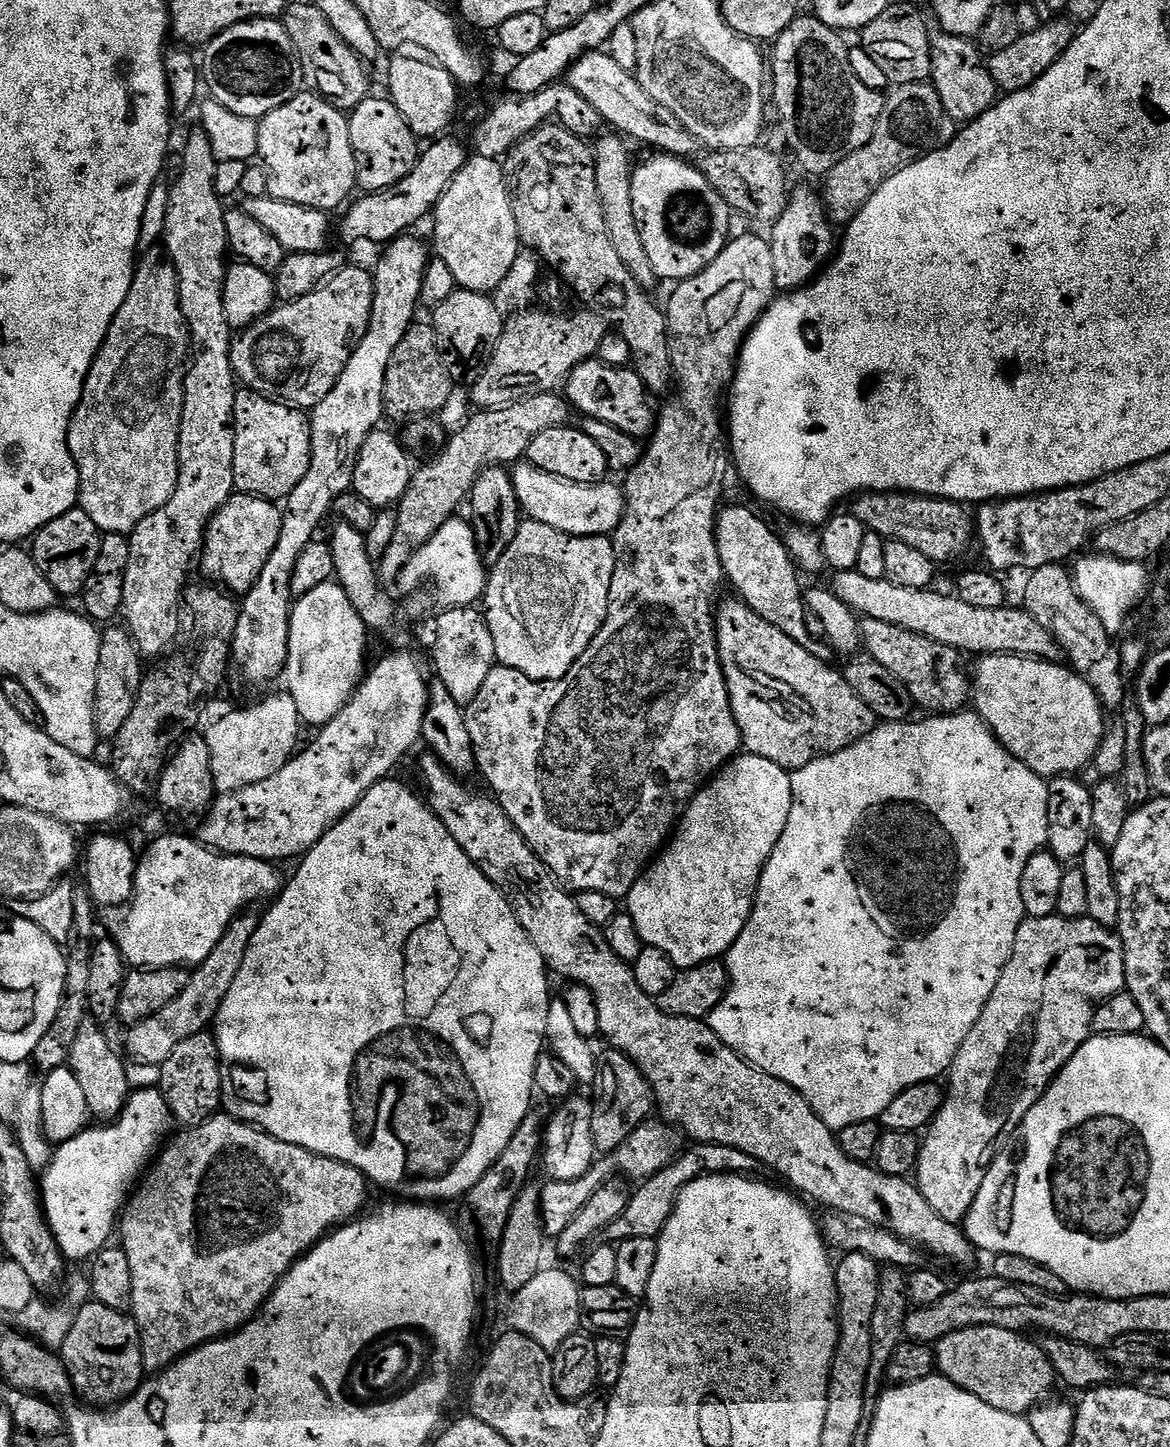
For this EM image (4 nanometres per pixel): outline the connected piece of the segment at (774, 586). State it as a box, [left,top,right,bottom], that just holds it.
[716,504,833,660]

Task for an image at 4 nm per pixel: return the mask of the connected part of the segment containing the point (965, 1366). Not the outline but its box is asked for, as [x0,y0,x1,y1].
[934,1326,1058,1416]

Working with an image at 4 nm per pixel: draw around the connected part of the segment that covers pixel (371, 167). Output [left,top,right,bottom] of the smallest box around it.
[348,99,418,193]

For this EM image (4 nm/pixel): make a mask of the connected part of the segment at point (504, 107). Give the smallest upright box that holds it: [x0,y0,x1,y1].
[474,82,602,161]

